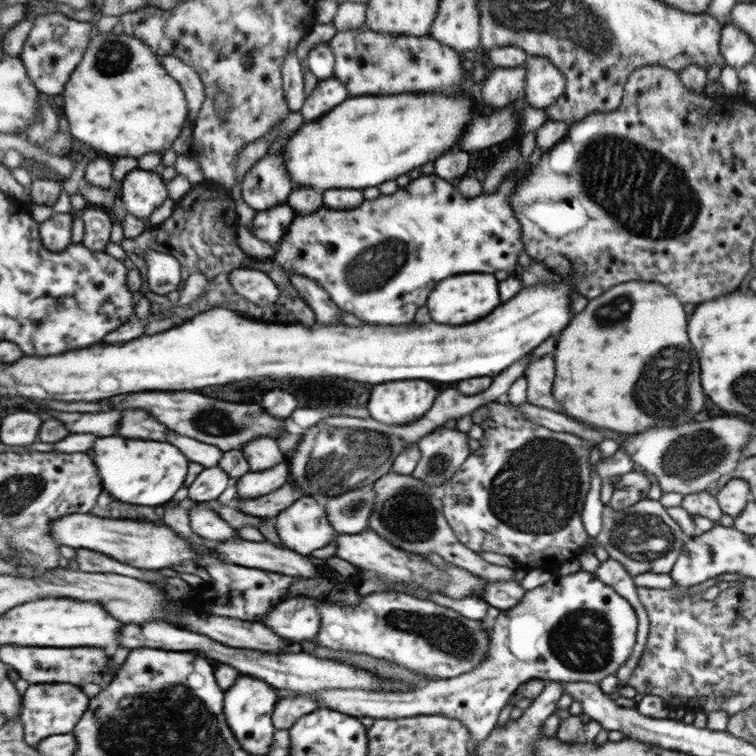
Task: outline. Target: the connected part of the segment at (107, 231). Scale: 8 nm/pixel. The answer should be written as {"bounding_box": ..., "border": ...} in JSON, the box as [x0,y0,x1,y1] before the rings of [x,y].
{"bounding_box":[83,207,116,251],"border":[[[87,207],[83,214],[87,233],[83,243],[94,251],[106,251],[112,242],[112,230],[116,219],[106,210]]]}

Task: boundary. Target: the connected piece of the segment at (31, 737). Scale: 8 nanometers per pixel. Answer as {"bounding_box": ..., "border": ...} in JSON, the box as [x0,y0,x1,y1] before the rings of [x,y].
{"bounding_box":[21,684,91,748],"border":[[[36,684],[24,694],[21,719],[27,727],[27,741],[38,748],[45,738],[55,734],[74,733],[91,706],[90,698],[80,686],[72,684]]]}

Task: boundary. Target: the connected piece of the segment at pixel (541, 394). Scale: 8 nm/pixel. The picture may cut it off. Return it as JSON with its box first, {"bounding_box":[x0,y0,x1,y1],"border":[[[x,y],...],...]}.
{"bounding_box":[524,356,562,413],"border":[[[546,356],[530,362],[524,372],[527,382],[527,401],[529,403],[562,413],[562,408],[553,397],[554,357]]]}

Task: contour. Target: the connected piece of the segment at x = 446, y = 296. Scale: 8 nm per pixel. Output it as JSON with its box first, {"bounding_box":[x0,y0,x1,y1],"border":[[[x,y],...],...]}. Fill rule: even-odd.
{"bounding_box":[428,274,500,326],"border":[[[468,274],[468,276],[452,276],[436,284],[432,290],[432,300],[428,300],[428,310],[434,322],[460,326],[474,322],[478,318],[488,316],[496,306],[500,306],[498,280],[490,274]]]}

